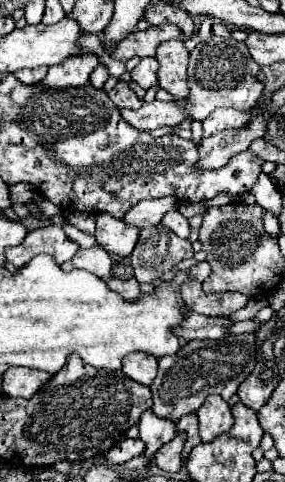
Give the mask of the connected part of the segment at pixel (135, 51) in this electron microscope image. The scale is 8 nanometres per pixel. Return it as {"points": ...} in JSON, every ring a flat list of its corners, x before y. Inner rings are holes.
{"points":[[170,23,148,27,146,31,134,31,132,37,126,37,116,45,116,53,112,53,112,57,122,63,132,57,150,57,156,53,156,47,168,39,182,39,182,31]]}

